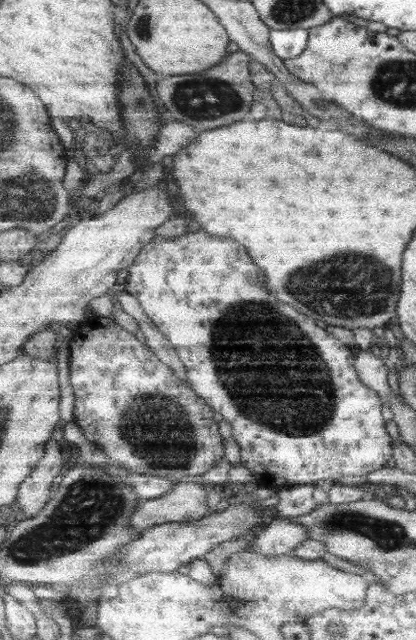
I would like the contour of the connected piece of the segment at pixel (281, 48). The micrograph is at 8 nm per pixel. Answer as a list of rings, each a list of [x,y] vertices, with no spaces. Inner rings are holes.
[[[307,28],[272,29],[271,39],[275,51],[289,61],[304,54],[311,40],[311,32]]]

